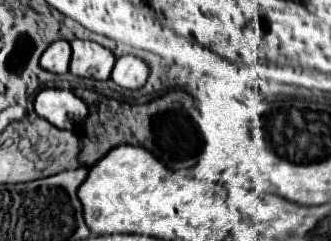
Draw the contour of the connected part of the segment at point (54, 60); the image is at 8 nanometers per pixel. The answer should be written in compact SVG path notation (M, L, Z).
M55 41L53 45L47 47L47 51L41 55L39 65L45 71L51 73L67 73L69 71L69 61L71 61L71 47L67 41Z

